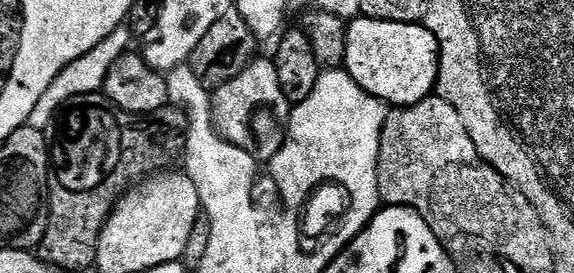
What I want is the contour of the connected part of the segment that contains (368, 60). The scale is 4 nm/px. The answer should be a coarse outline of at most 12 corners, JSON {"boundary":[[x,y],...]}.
{"boundary":[[347,22],[343,68],[389,107],[433,96],[423,23]]}

